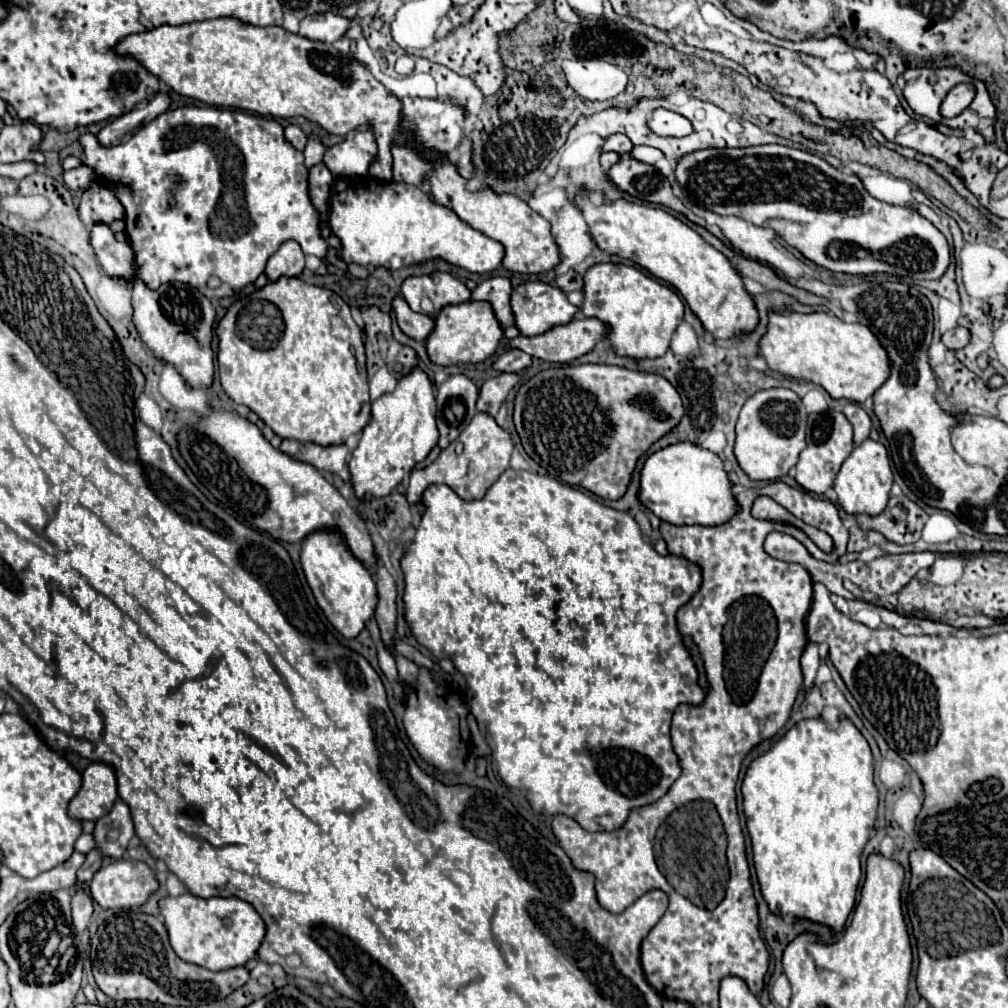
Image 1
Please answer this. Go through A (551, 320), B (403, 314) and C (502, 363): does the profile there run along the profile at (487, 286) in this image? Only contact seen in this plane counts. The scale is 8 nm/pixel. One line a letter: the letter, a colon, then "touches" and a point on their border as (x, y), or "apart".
A: touches (509, 304)
B: apart
C: apart

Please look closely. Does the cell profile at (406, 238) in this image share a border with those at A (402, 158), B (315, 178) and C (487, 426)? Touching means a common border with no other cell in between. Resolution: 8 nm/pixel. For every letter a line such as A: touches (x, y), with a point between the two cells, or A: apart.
A: touches (406, 182)
B: touches (329, 206)
C: apart

